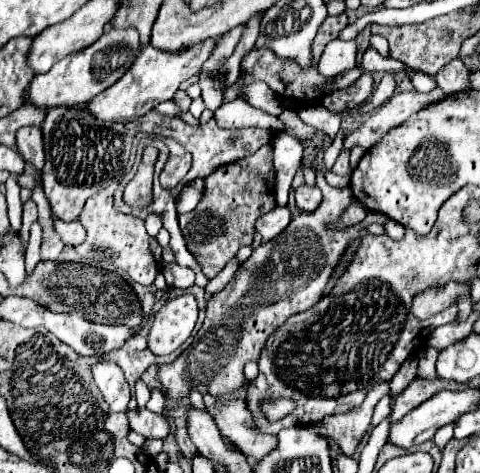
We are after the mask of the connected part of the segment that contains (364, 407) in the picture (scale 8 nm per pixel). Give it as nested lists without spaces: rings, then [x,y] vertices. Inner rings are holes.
[[[381,380],[375,388],[369,390],[365,402],[359,406],[361,412],[349,412],[349,414],[340,414],[325,416],[325,420],[321,420],[317,424],[319,432],[327,438],[333,438],[335,442],[339,442],[341,450],[347,454],[347,456],[353,456],[355,450],[357,450],[357,444],[359,440],[363,438],[365,430],[369,428],[371,424],[371,414],[373,414],[373,408],[375,404],[385,396],[389,394],[389,382],[387,380]]]

